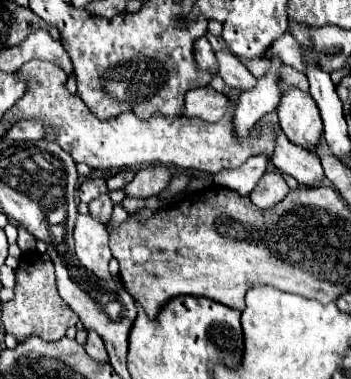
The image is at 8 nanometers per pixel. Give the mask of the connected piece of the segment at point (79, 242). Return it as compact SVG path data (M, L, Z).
M79 215L75 223L75 255L85 269L101 279L109 279L109 233L105 225L89 215Z

